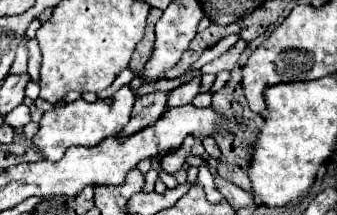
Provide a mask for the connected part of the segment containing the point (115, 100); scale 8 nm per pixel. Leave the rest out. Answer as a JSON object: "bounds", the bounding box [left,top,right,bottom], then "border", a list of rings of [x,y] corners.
{"bounds":[48,85,134,161],"border":[[[122,85],[112,97],[100,99],[94,103],[88,103],[84,99],[78,99],[74,103],[68,103],[62,109],[52,109],[48,111],[48,159],[50,161],[60,161],[64,151],[72,145],[82,145],[82,147],[94,147],[108,135],[120,133],[128,119],[130,111],[134,105],[134,91],[130,85]]]}

